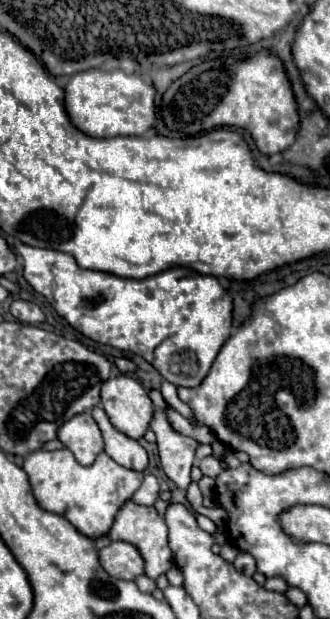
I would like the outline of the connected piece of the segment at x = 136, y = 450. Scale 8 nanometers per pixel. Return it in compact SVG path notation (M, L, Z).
M100 406L92 408L92 416L102 432L102 438L104 438L104 452L112 460L116 460L118 464L122 464L130 470L144 470L148 466L146 450L138 444L138 440L128 438L126 434L116 430Z

